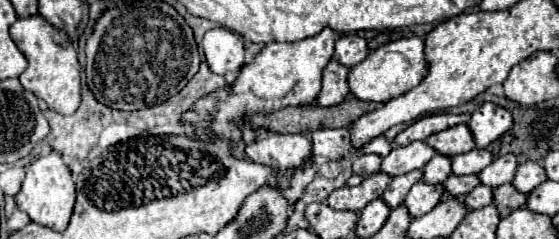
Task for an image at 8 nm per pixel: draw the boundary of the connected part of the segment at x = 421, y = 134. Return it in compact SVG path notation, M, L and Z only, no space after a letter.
M430 114L430 116L424 116L420 120L416 120L414 124L410 124L406 130L402 130L396 136L394 144L406 146L416 140L426 140L430 134L436 134L436 132L446 130L450 126L468 122L468 118L470 118L470 114Z

